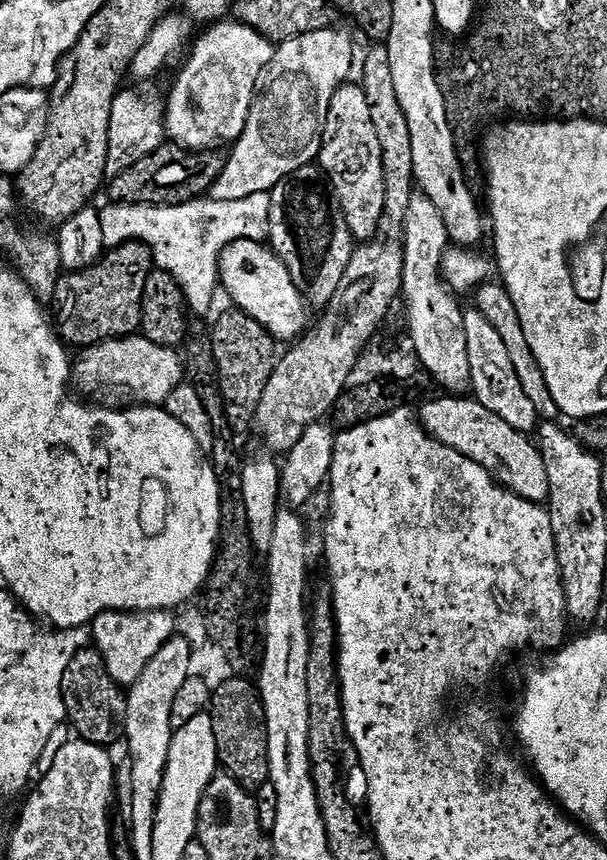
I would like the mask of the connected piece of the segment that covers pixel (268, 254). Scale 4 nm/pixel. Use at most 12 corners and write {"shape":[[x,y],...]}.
{"shape":[[251,238],[227,245],[219,283],[277,341],[309,309],[283,259]]}

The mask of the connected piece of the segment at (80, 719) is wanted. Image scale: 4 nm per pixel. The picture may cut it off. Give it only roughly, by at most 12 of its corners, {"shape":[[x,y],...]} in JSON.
{"shape":[[95,647],[64,675],[67,723],[82,740],[121,743],[125,689]]}

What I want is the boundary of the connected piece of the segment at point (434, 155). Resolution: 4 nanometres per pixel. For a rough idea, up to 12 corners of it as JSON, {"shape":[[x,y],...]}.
{"shape":[[410,126],[415,187],[438,210],[449,241],[486,236],[478,200],[457,172],[456,133]]}

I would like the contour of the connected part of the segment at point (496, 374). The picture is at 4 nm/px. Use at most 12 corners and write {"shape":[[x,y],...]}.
{"shape":[[481,312],[464,313],[474,400],[525,434],[534,402],[502,337]]}

